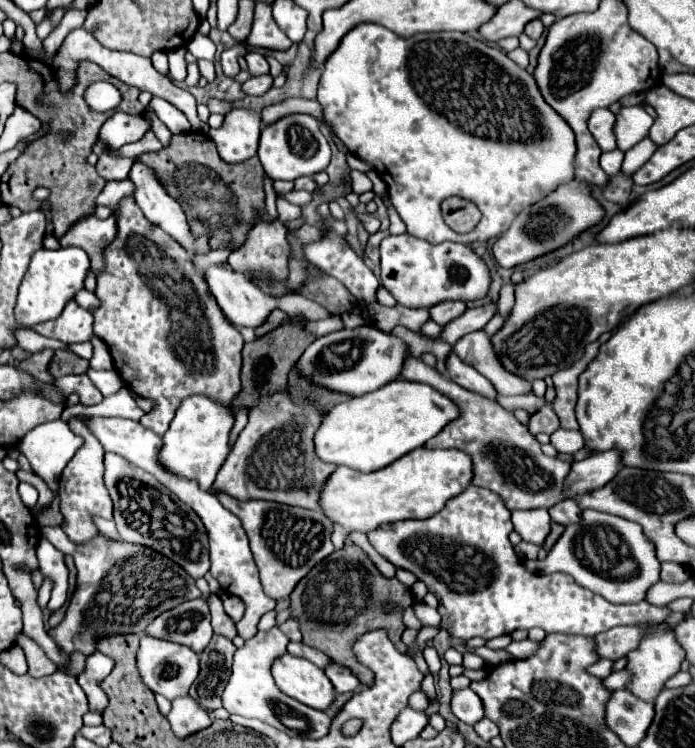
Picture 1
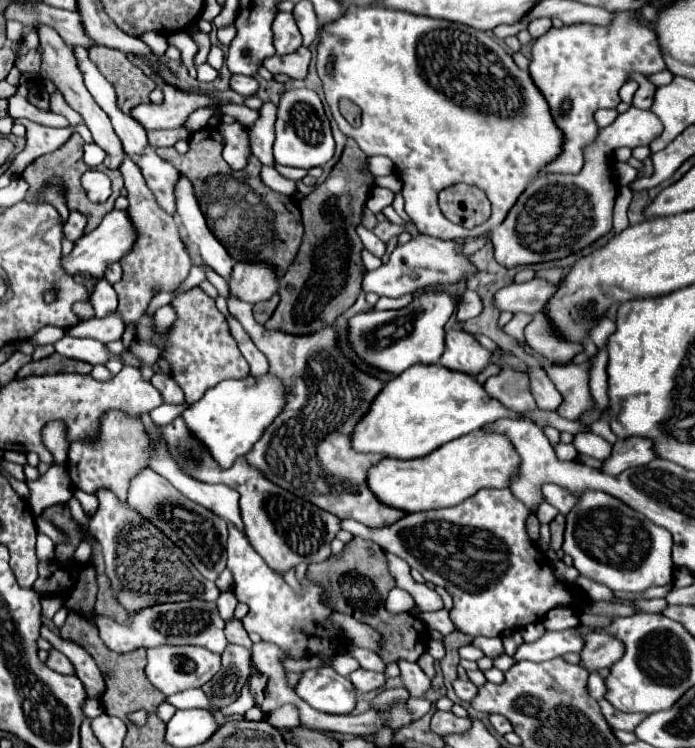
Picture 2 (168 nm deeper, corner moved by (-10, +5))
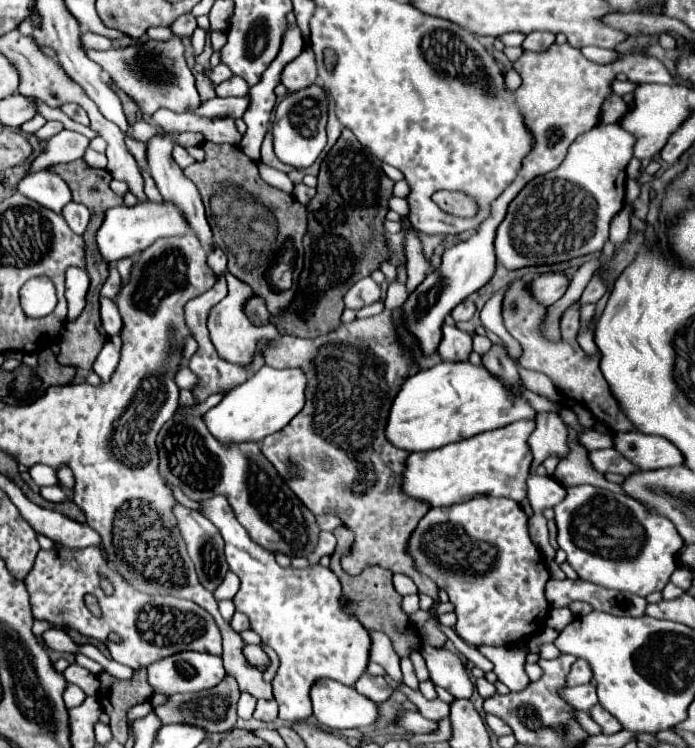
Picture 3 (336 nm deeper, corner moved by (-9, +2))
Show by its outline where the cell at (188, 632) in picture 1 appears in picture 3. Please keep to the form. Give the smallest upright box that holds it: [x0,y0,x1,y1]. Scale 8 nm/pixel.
[24,546,222,670]

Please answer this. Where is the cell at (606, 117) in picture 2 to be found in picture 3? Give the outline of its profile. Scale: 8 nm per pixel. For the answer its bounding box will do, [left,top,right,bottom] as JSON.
[600,96,628,124]

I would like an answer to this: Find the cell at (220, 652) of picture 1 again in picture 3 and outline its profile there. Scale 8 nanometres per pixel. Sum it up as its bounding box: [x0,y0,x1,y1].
[154,674,240,732]

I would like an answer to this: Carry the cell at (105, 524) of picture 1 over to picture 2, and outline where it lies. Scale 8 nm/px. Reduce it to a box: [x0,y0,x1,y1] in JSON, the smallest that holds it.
[75,489,97,515]

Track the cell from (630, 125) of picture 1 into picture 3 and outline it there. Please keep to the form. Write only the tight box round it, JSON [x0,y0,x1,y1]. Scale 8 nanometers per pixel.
[496,124,634,270]

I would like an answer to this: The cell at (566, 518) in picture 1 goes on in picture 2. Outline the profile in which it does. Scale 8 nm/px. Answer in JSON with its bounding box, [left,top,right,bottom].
[541,483,577,515]

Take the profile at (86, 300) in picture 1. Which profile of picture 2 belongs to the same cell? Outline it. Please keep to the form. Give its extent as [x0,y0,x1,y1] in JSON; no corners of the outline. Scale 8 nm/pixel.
[91,279,117,317]

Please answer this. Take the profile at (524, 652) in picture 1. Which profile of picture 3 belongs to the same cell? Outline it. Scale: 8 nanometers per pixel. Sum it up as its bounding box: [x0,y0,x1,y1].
[566,660,592,686]

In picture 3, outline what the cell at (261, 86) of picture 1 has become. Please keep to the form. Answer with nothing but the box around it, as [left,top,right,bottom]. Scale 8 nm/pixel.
[216,76,250,96]

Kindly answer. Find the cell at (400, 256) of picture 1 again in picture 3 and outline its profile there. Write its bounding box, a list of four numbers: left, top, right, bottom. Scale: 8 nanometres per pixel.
[344,276,382,310]

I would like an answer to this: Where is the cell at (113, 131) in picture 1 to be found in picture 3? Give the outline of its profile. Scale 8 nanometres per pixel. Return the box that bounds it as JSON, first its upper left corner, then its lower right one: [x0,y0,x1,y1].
[192,96,248,118]

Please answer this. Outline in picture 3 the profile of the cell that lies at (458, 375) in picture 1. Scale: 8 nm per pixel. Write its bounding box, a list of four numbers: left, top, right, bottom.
[438,326,472,362]

